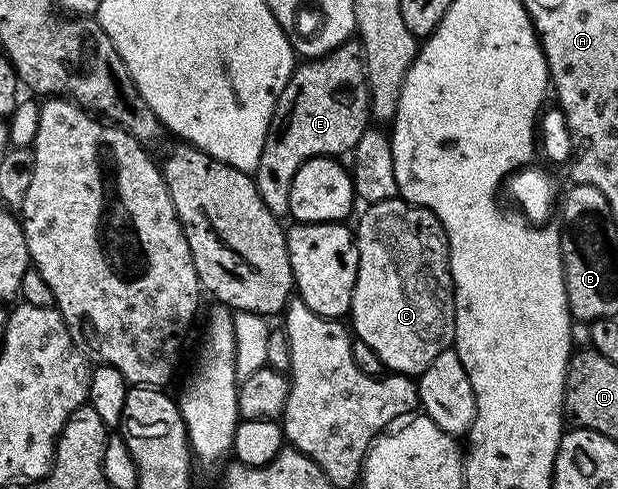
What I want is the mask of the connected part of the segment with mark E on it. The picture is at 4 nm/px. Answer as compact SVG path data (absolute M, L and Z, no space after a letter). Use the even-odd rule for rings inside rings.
M357 41L345 42L323 58L303 61L278 98L260 164L252 171L260 200L273 214L289 215L290 185L299 168L313 158L349 155L371 122L366 61Z

